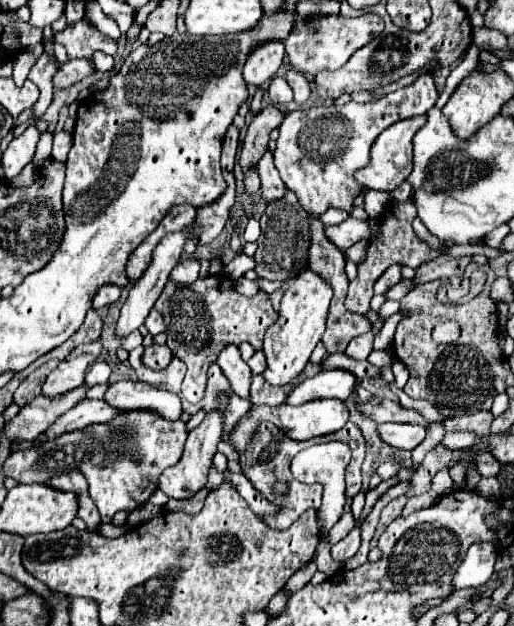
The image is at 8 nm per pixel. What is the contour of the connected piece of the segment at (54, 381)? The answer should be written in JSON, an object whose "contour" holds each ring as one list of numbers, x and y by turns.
{"contour":[[98,338,96,342,86,342,86,344,78,344,60,364,58,368,46,378,42,394,44,396,58,396,64,394,68,390,78,388,80,384,84,384,84,376,86,370,92,362,98,360,102,352,102,340]]}

